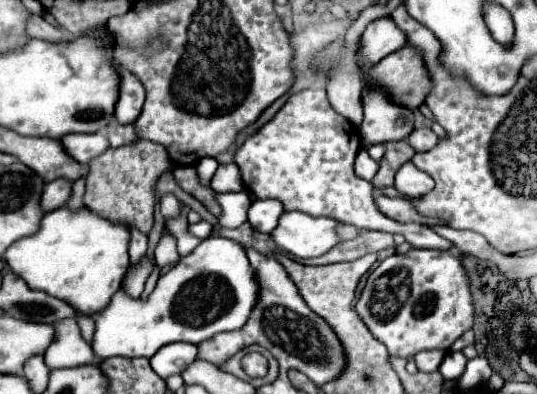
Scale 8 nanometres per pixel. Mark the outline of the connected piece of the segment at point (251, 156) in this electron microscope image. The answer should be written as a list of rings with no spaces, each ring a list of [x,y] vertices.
[[[323,88],[317,90],[301,90],[285,102],[285,106],[265,124],[261,126],[253,136],[249,136],[241,148],[235,152],[235,164],[241,170],[241,176],[245,174],[243,182],[245,188],[255,194],[257,198],[279,198],[287,210],[303,210],[305,214],[315,214],[315,216],[329,216],[345,224],[353,224],[359,230],[379,230],[379,232],[389,232],[389,234],[403,234],[405,240],[413,248],[441,248],[441,250],[451,250],[453,244],[435,230],[423,226],[423,224],[401,224],[391,218],[387,218],[383,212],[379,212],[375,198],[373,198],[373,184],[359,178],[353,170],[353,162],[357,152],[361,150],[361,136],[357,126],[353,126],[347,118],[337,114]]]

